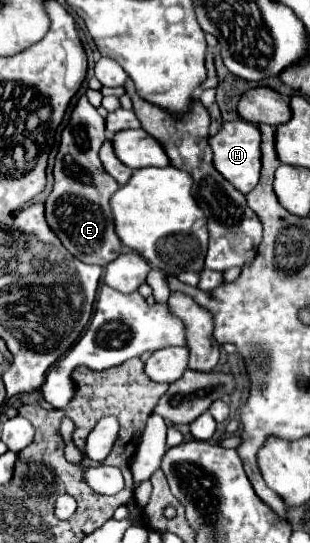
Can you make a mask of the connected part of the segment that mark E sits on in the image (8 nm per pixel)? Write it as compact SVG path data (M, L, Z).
M83 95L73 113L69 125L63 129L61 147L55 159L55 187L45 201L45 217L53 233L61 239L65 249L83 263L105 267L117 255L121 255L121 241L115 233L109 199L119 189L119 183L105 173L99 147L105 141L105 119Z

